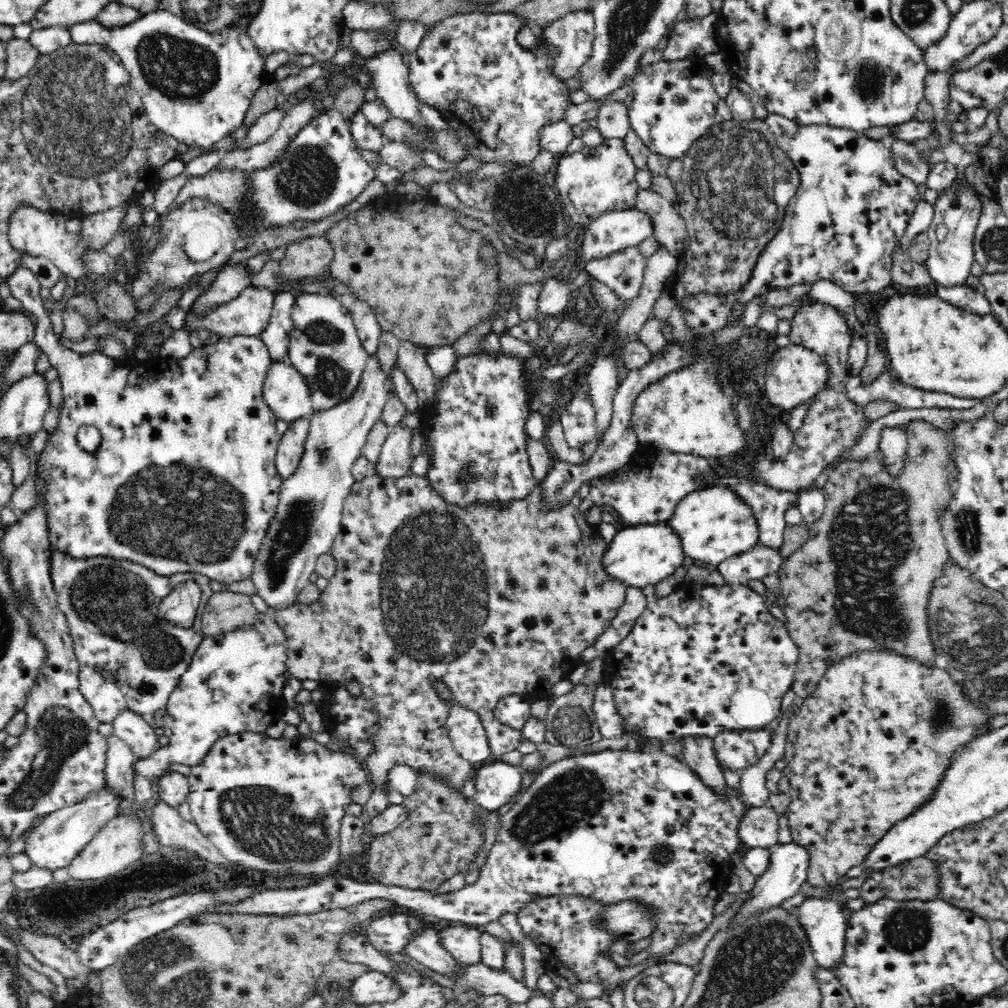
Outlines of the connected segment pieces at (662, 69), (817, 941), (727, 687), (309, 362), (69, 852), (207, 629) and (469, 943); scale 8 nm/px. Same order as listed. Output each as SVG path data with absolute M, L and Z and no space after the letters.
M695 54L679 61L661 59L659 62L648 63L648 66L644 66L643 72L633 80L623 103L628 112L631 128L652 152L662 154L667 159L680 159L687 154L696 140L711 131L711 126L718 118L717 104L720 97L712 80L703 77L705 71L707 63L704 57Z
M808 897L798 907L800 913L800 923L804 924L814 957L819 966L826 971L833 972L839 968L846 955L848 913L845 907L836 901Z
M685 583L680 584L678 589L670 592L668 596L648 599L644 612L636 617L628 634L604 654L605 683L612 689L617 714L621 716L621 728L624 730L617 738L622 738L627 733L634 733L636 730L636 736L627 742L625 750L662 751L664 745L676 741L696 740L704 737L713 740L724 731L758 730L784 714L788 698L792 695L792 682L795 679L796 666L799 662L799 648L789 635L785 623L770 612L768 604L767 599L754 592L747 584L731 585L728 583L721 586Z
M303 293L295 298L291 317L294 328L288 362L305 378L313 412L326 412L350 400L360 386L369 357L351 312L330 295Z
M106 782L102 788L89 792L84 800L45 815L38 826L27 831L23 852L38 867L52 870L67 867L96 833L118 814L120 806L122 795Z
M227 590L213 594L201 610L203 636L217 636L252 625L259 613L251 598L251 596L235 594Z
M445 923L446 928L438 933L443 946L454 958L466 966L482 963L481 933L476 928L462 924Z

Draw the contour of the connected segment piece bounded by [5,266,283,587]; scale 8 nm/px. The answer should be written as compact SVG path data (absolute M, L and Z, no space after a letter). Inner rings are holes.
M20 266L5 279L9 285L11 295L22 302L22 311L28 313L35 321L36 340L44 352L44 365L52 365L58 369L61 380L63 403L60 412L60 420L53 435L45 444L46 448L39 454L37 476L44 485L43 509L48 527L48 538L64 553L76 558L105 556L116 560L126 560L141 564L153 570L160 576L172 576L194 572L208 579L217 580L230 586L233 582L242 582L250 578L254 572L256 556L266 538L272 522L276 519L280 498L282 495L283 479L276 467L276 456L279 448L278 434L276 434L276 420L274 413L263 399L263 384L272 359L269 355L266 343L259 335L245 335L236 333L232 336L218 336L218 342L214 344L204 343L200 347L193 347L190 354L185 357L161 356L160 365L151 359L128 364L116 364L114 359L100 353L81 355L72 349L68 349L54 332L54 326L50 321L49 311L44 308L44 302L40 297L40 281L32 270ZM82 426L95 426L101 436L100 444L94 452L86 452L78 444L78 430Z

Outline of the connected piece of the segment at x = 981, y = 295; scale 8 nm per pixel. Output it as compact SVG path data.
M938 284L931 292L966 312L978 314L978 316L994 314L988 297L981 289L973 289L965 284L951 287L942 287Z

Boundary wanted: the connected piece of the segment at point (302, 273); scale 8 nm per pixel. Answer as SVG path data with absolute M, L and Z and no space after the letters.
M325 237L297 240L288 246L286 259L279 263L279 270L292 282L328 275L328 268L335 258L334 249Z

